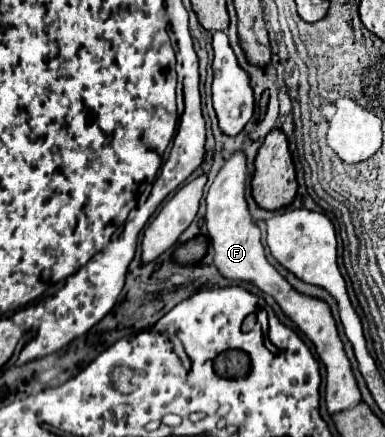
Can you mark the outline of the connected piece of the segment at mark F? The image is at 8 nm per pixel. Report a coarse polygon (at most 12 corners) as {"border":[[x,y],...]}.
{"border":[[234,152],[206,196],[220,274],[254,282],[314,342],[330,414],[360,388],[330,304],[300,294],[268,262]]}

